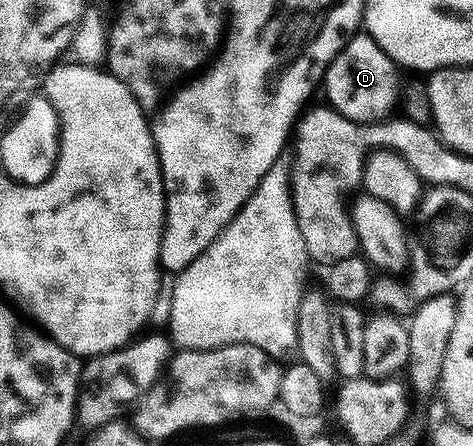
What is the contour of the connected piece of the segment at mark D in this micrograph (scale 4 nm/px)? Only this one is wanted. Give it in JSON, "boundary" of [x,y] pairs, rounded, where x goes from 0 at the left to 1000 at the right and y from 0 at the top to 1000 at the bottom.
{"boundary":[[[755,72],[727,101],[725,114],[696,143],[685,164],[681,209],[721,253],[727,271],[755,276],[810,276],[839,251],[850,226],[848,157],[799,105],[799,96],[776,72]]]}

